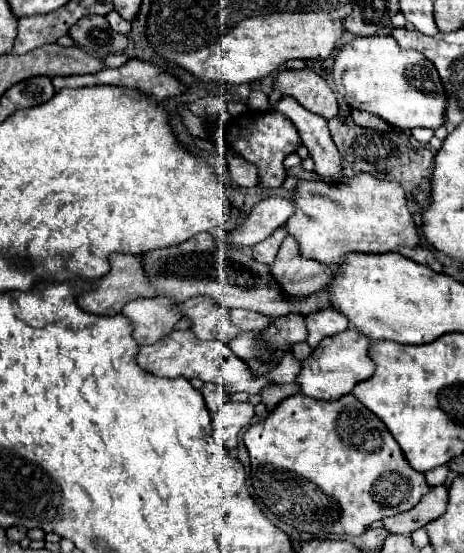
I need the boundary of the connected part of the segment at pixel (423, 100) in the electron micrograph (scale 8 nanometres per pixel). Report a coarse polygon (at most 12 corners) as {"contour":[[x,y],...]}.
{"contour":[[391,36],[333,56],[349,108],[435,130],[445,92],[423,54]]}

